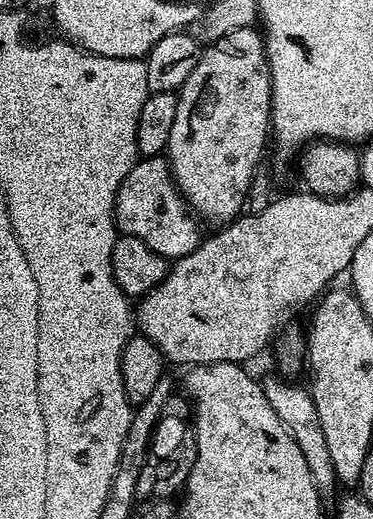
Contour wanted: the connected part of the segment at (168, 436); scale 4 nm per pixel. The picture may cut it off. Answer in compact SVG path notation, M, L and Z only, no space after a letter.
M178 393L171 395L170 400L166 402L168 413L163 414L159 419L153 442L174 444L164 451L151 450L147 455L144 469L140 469L140 481L136 481L136 493L139 500L166 501L174 497L170 495L176 494L177 496L185 488L188 477L192 473L192 465L196 461L196 449L198 448L198 441L194 438L194 428L191 420L187 418L191 407L191 400Z

